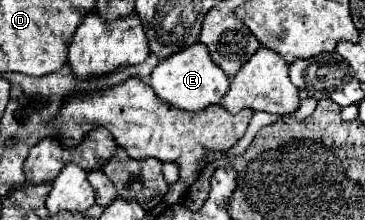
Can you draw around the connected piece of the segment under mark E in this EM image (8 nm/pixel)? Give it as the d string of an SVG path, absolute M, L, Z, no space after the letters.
M194 43L194 47L186 47L186 51L178 51L156 65L150 75L150 87L162 101L172 103L178 109L200 111L212 103L220 103L230 87L230 81L226 75L222 75L222 69L212 63L206 45Z

